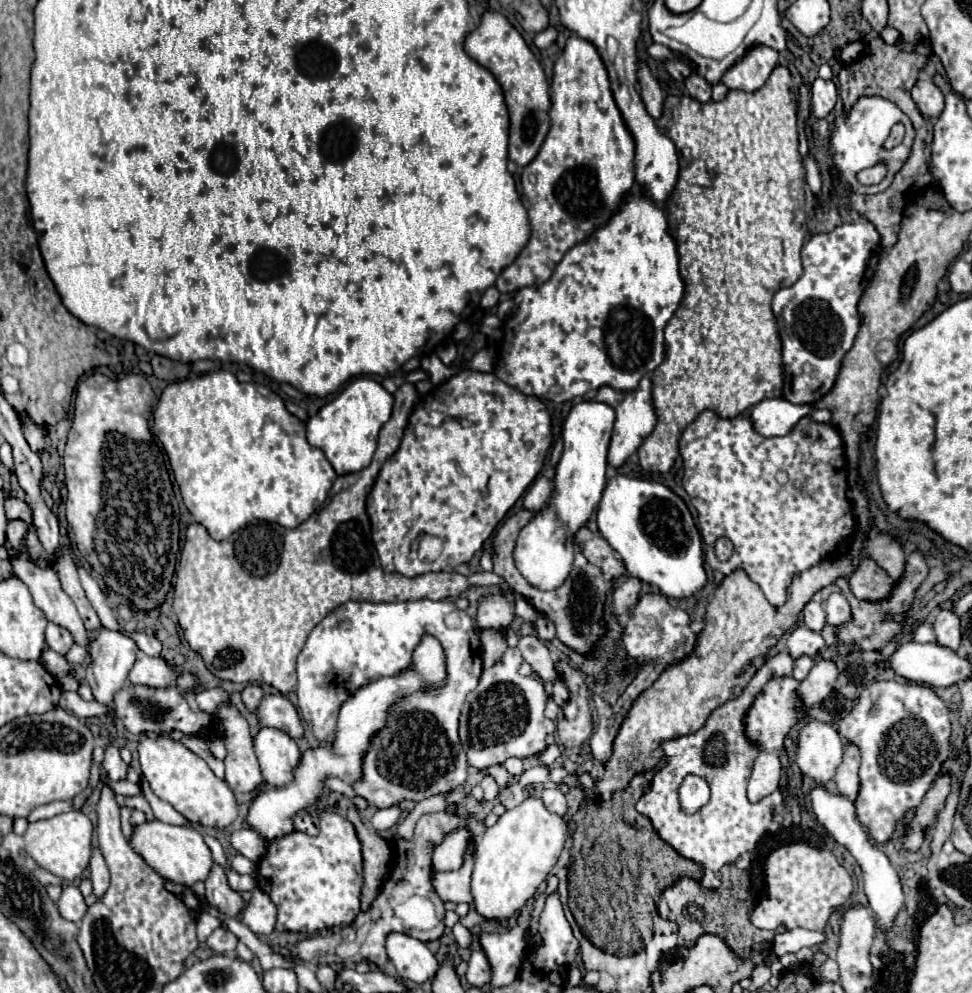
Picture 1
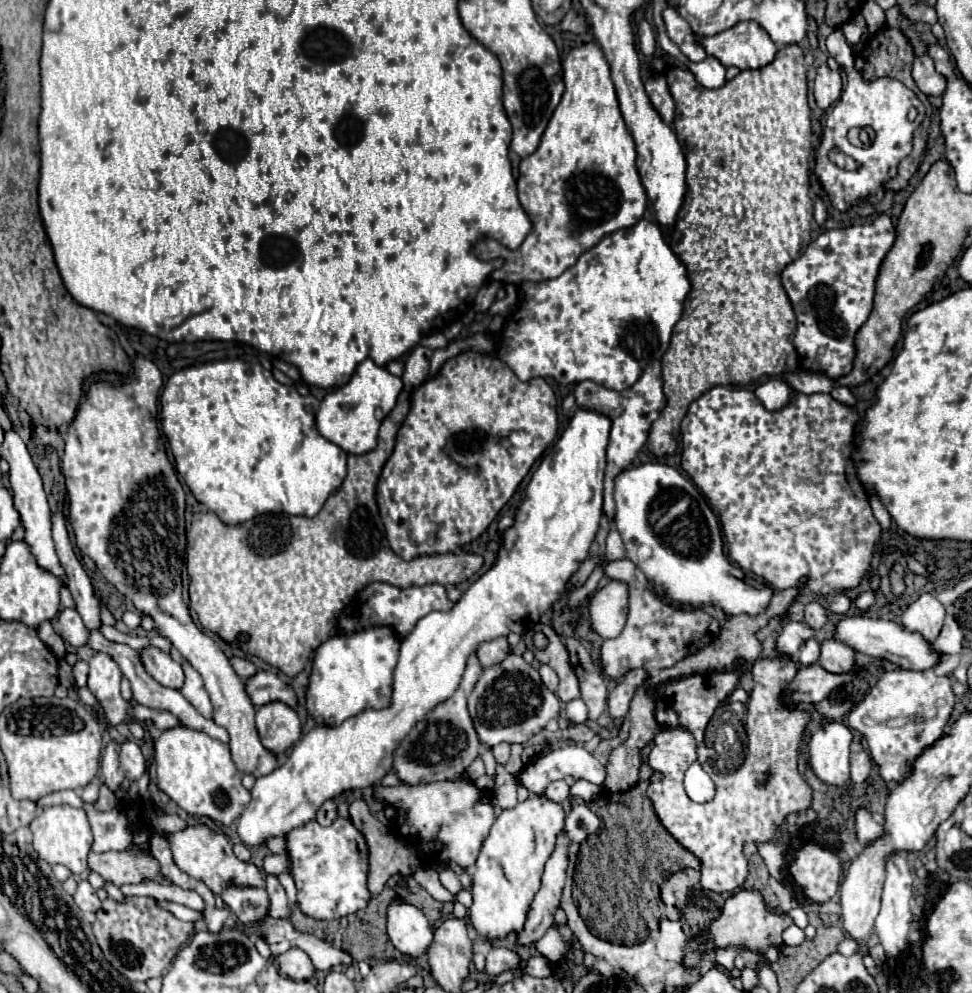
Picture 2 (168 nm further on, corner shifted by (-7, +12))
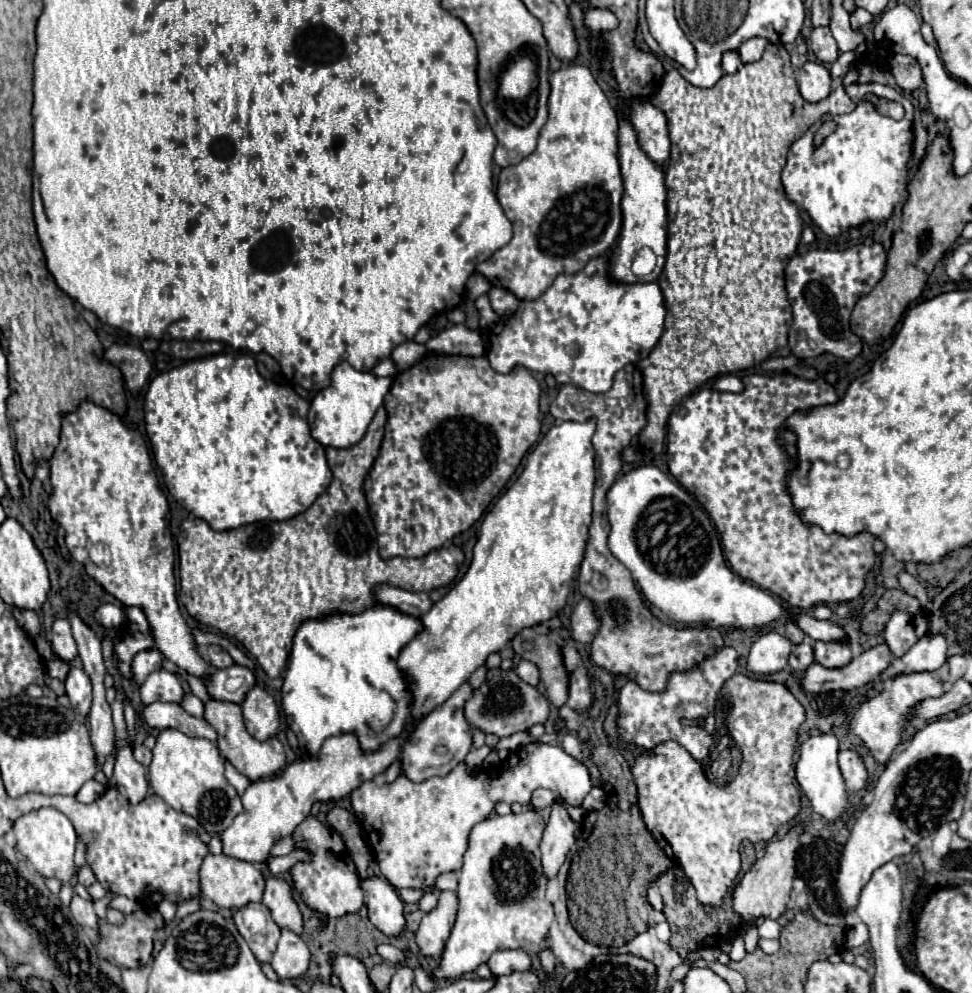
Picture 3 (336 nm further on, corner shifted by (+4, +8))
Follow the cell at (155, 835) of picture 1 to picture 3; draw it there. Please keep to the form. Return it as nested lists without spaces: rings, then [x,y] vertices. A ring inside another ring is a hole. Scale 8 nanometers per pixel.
[[[207,854],[203,858],[201,870],[199,870],[199,884],[201,884],[201,894],[211,898],[217,906],[221,908],[241,908],[243,904],[249,902],[259,902],[263,894],[263,874],[259,868],[255,868],[249,862],[231,858],[231,856],[213,856]]]

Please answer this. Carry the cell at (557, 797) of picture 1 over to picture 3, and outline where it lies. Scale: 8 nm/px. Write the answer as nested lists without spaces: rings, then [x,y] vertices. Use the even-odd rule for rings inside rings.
[[[539,788],[533,792],[533,798],[531,798],[531,804],[535,810],[543,810],[543,808],[549,808],[555,800],[555,794],[547,788]]]

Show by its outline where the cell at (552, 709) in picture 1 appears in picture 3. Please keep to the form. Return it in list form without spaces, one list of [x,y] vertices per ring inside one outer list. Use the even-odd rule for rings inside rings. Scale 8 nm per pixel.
[[[521,660],[521,662],[515,666],[515,672],[517,672],[517,676],[519,676],[521,680],[525,680],[527,684],[531,684],[531,686],[537,686],[537,684],[539,684],[539,670],[537,670],[535,664],[531,664],[531,662],[527,662],[527,660]]]

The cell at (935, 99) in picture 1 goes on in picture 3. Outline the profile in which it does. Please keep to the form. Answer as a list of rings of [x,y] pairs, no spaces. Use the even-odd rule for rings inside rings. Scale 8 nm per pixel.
[[[895,54],[891,60],[889,60],[889,68],[897,80],[897,84],[905,90],[905,92],[913,92],[913,90],[919,90],[925,80],[923,80],[923,74],[921,74],[921,68],[917,64],[915,58],[911,56],[903,56],[903,54]]]

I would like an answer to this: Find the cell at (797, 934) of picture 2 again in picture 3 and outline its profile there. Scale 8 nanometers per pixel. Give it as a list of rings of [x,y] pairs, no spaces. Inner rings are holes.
[[[765,920],[757,930],[759,930],[761,938],[771,938],[771,940],[781,938],[781,926],[775,920]]]

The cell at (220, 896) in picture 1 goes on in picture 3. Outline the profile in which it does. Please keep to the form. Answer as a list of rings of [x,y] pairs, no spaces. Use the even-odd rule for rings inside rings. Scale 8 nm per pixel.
[[[249,902],[243,908],[233,912],[233,922],[235,922],[239,934],[249,944],[255,958],[259,962],[269,962],[277,948],[281,930],[271,920],[267,906],[261,902]]]

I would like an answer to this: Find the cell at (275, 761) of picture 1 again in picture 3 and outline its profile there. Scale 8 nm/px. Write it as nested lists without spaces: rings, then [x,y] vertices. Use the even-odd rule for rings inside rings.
[[[253,688],[243,704],[243,718],[245,718],[245,726],[247,732],[255,738],[255,740],[269,740],[273,736],[277,736],[279,732],[279,724],[281,724],[281,714],[279,714],[279,706],[275,704],[273,696],[263,690],[263,688]]]

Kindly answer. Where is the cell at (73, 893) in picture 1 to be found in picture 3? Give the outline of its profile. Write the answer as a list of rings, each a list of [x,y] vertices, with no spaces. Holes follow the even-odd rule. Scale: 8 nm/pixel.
[[[73,894],[71,914],[73,914],[73,918],[75,918],[81,926],[91,926],[91,928],[97,926],[97,914],[95,914],[95,910],[93,910],[93,902],[91,902],[91,900],[83,900],[81,896]]]

